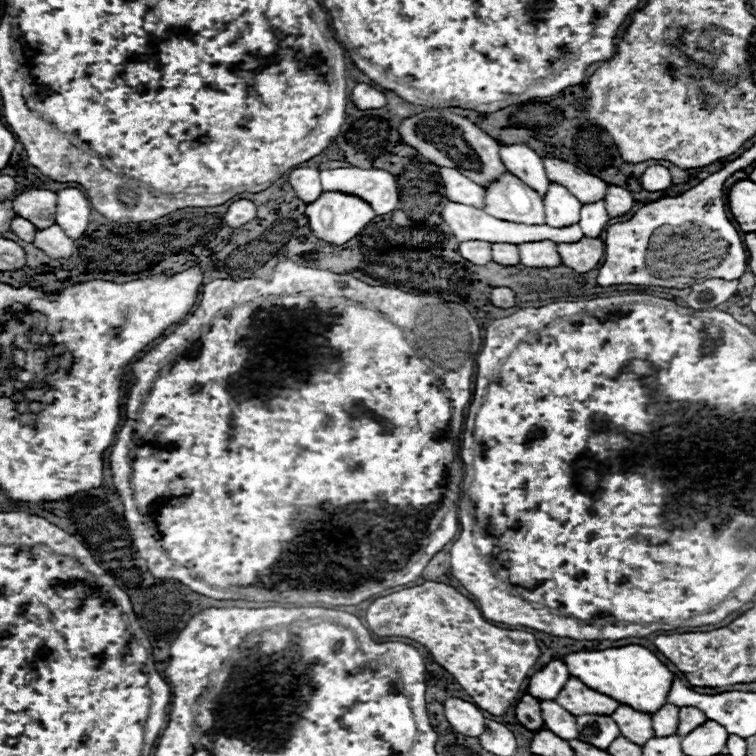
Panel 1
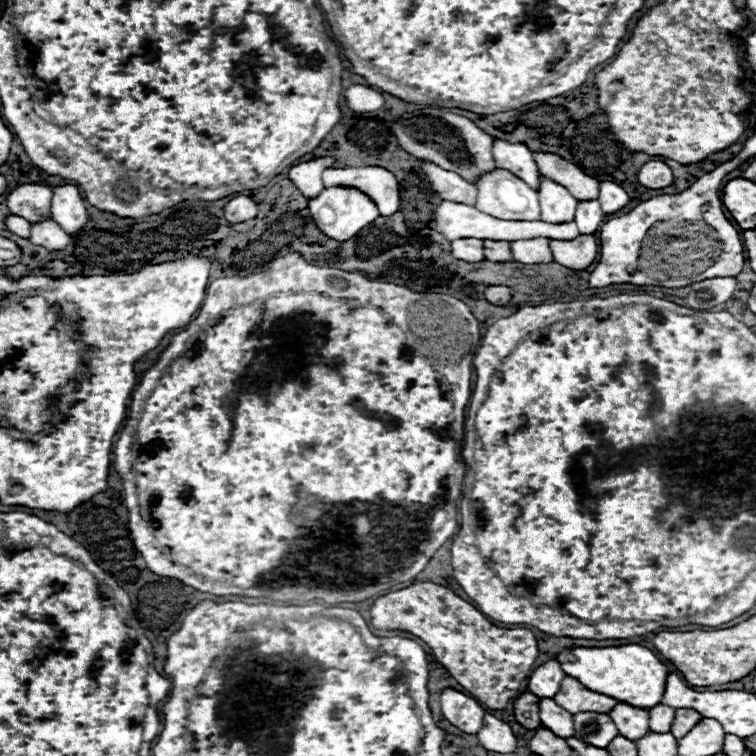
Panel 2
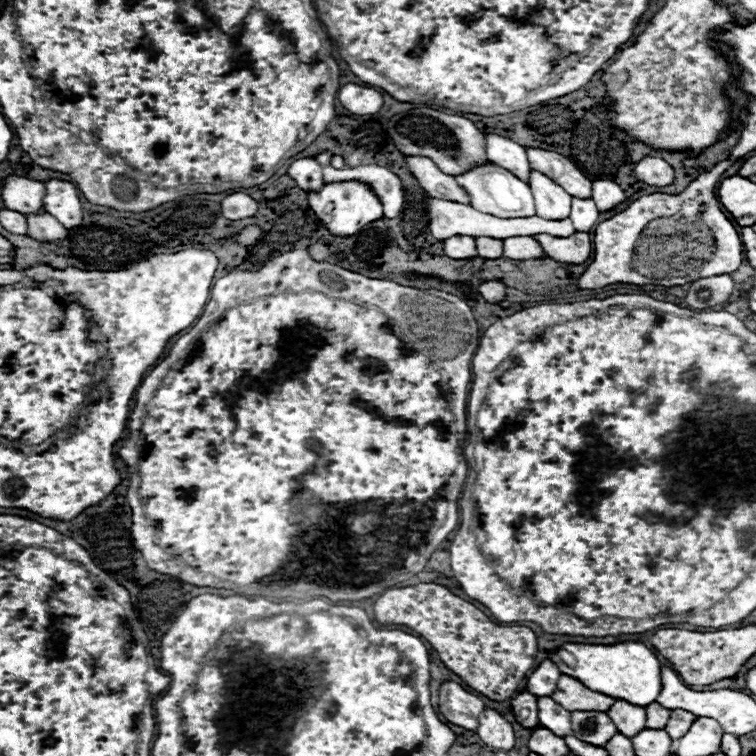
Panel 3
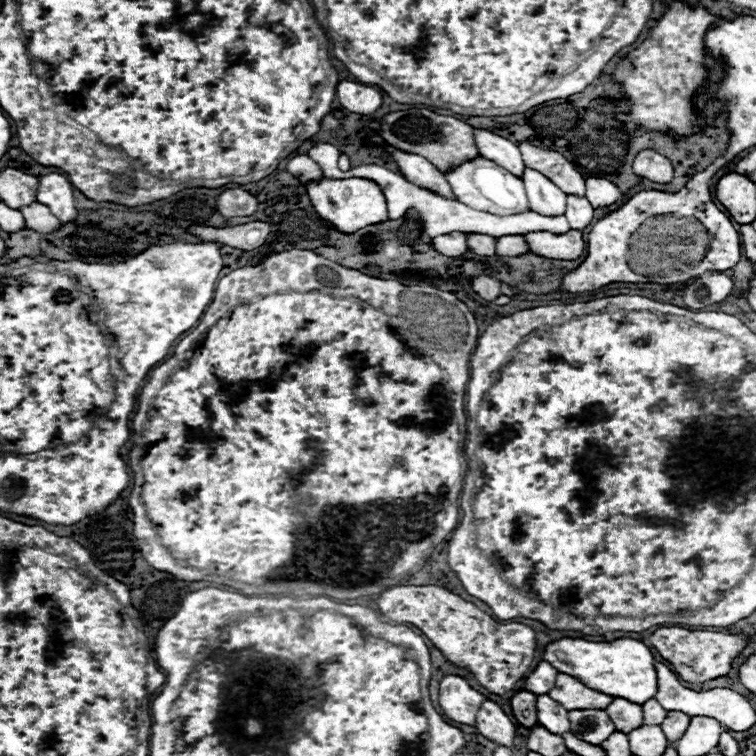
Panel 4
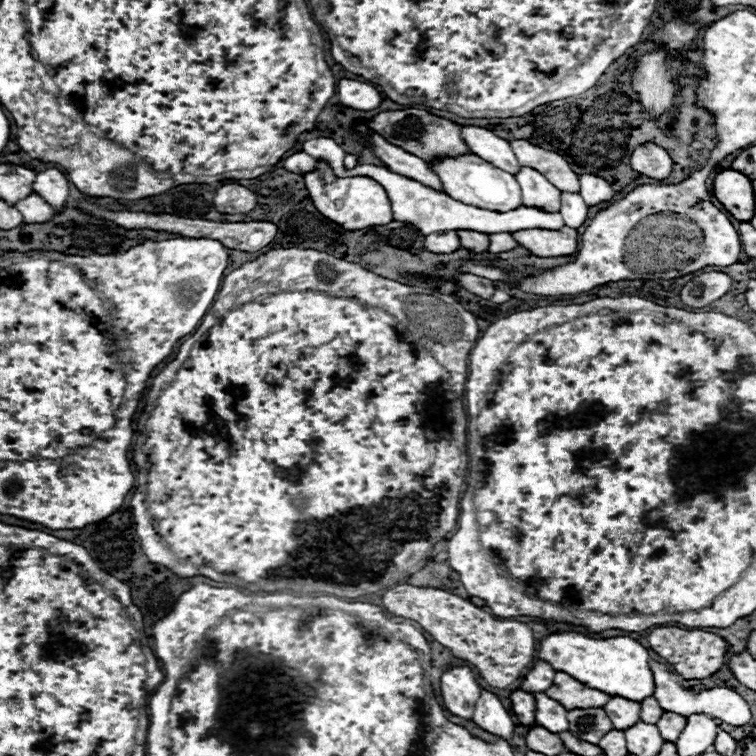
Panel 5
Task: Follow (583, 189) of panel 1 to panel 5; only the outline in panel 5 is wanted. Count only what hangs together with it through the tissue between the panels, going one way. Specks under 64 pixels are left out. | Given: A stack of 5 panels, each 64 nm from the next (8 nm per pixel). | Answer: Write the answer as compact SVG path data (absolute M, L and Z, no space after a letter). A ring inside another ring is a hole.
M512 140L510 142L514 156L518 156L520 166L530 166L544 174L550 184L554 184L560 192L578 192L578 176L570 170L568 162L558 156L556 152L548 152L544 148L532 146L526 140Z

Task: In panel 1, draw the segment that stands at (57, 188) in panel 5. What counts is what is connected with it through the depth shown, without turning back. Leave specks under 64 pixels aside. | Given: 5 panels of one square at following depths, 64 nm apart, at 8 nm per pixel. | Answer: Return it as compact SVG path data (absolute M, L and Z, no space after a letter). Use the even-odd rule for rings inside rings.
M64 188L56 192L56 224L66 236L80 238L90 222L90 202L78 188Z

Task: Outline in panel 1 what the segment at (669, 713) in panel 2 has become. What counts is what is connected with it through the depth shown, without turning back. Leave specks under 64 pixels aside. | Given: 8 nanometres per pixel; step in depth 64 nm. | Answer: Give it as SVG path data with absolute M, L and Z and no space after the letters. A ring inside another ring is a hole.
M664 704L662 708L658 708L652 714L652 728L654 728L656 736L676 734L676 728L678 728L678 710L680 710L678 706Z

